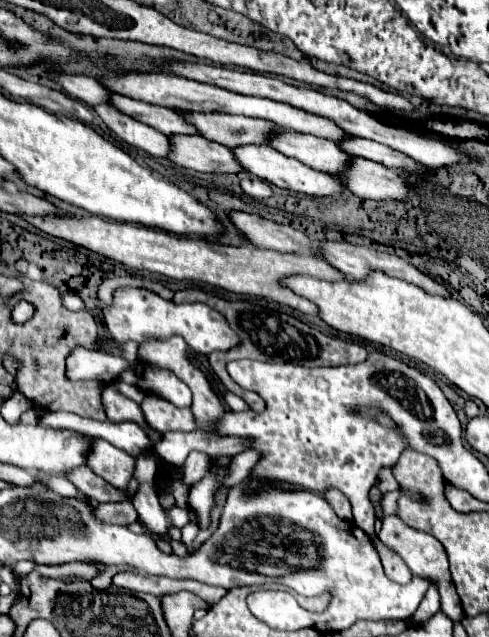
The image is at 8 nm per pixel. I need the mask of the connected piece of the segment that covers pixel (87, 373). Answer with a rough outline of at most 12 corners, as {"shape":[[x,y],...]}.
{"shape":[[74,348],[68,380],[110,382],[128,362],[120,356]]}

